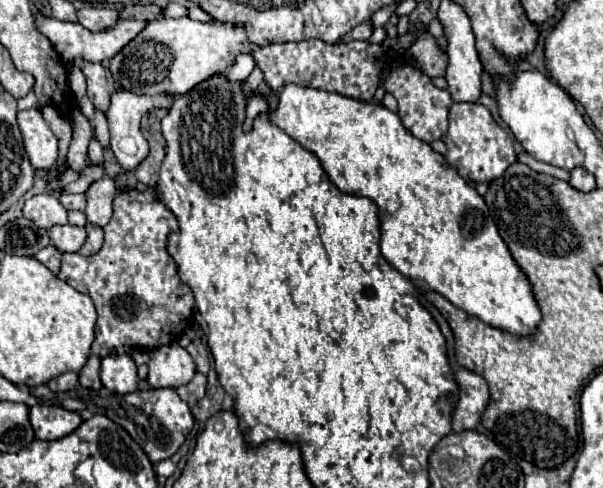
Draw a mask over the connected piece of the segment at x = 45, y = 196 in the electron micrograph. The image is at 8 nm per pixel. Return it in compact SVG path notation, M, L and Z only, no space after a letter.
M39 193L27 199L23 205L23 215L43 229L67 223L67 209L59 203L55 195L49 193Z

